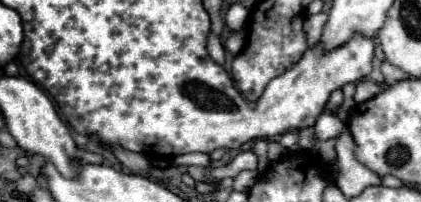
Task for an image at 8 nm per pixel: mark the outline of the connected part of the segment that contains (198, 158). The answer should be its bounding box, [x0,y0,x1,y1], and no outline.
[175,153,211,167]

